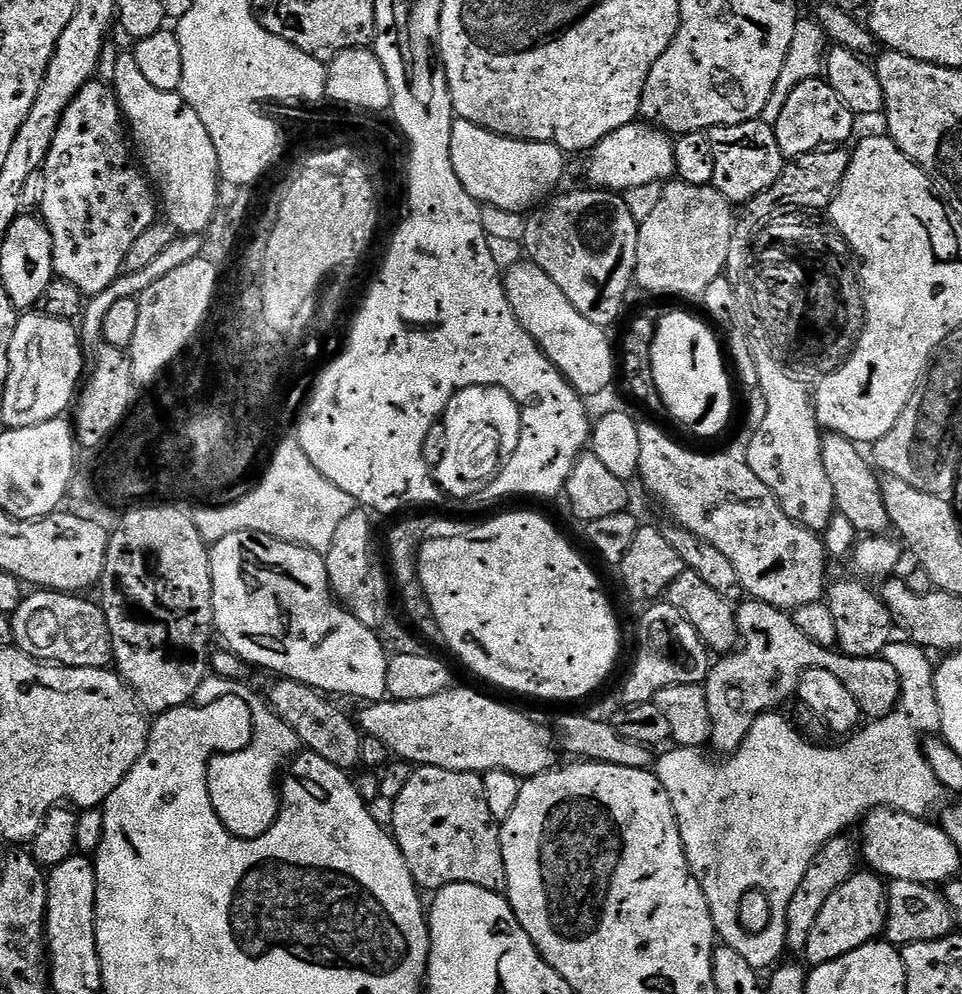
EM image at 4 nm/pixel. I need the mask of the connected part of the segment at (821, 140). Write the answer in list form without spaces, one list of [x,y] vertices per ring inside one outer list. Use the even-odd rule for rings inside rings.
[[[817,78],[794,86],[790,98],[786,98],[786,106],[782,106],[782,114],[778,114],[778,122],[774,127],[784,157],[795,158],[833,146],[847,145],[856,123],[857,117],[848,109],[846,102],[842,102],[842,98],[834,94],[827,79]]]

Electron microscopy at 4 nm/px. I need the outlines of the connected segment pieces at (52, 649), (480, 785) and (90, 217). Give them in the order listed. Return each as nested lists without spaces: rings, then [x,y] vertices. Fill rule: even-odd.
[[[36,590],[31,593],[33,596],[25,595],[21,599],[20,604],[15,612],[11,613],[10,619],[12,622],[12,639],[15,647],[24,652],[28,656],[32,656],[38,661],[47,662],[49,664],[59,664],[62,668],[107,668],[113,663],[112,659],[112,635],[108,629],[108,619],[104,617],[103,607],[99,603],[96,604],[92,600],[84,600],[83,595],[69,594],[67,592],[53,592],[51,590]]]
[[[438,766],[413,767],[402,794],[391,801],[392,824],[390,835],[402,850],[402,858],[410,866],[410,874],[421,889],[439,890],[451,884],[473,884],[491,892],[507,893],[508,864],[502,862],[500,824],[492,817],[492,804],[488,801],[485,777],[478,772],[442,770]]]
[[[107,83],[86,85],[65,112],[52,149],[44,159],[44,189],[40,192],[38,209],[54,241],[55,275],[73,284],[86,298],[102,294],[102,290],[121,276],[130,246],[134,246],[136,239],[158,220],[158,200],[153,185],[135,163],[131,164],[131,160],[134,156],[130,151],[130,136],[116,93]]]

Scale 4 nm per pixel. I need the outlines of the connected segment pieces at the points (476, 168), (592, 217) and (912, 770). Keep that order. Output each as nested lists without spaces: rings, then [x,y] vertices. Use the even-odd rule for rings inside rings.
[[[459,118],[452,121],[450,146],[454,174],[458,174],[462,186],[481,205],[489,204],[515,212],[535,209],[557,191],[555,188],[564,176],[565,153],[553,144],[531,144],[529,140],[495,136]]]
[[[611,190],[591,191],[557,195],[543,206],[537,207],[527,217],[526,238],[522,242],[522,248],[528,251],[527,259],[531,263],[537,264],[542,270],[546,270],[546,274],[550,274],[550,278],[554,278],[558,290],[562,290],[562,294],[570,298],[570,306],[574,306],[574,310],[578,310],[582,318],[590,318],[594,326],[608,330],[624,308],[628,287],[633,287],[634,284],[640,225],[634,214],[630,214],[623,195]]]
[[[899,642],[890,643],[884,647],[882,653],[883,660],[890,662],[890,666],[894,666],[894,670],[898,670],[898,678],[900,679],[900,701],[896,703],[895,708],[893,708],[887,716],[873,719],[871,722],[865,723],[855,734],[849,735],[847,739],[845,739],[848,741],[846,741],[841,748],[815,748],[810,741],[803,740],[794,729],[788,728],[787,722],[780,720],[781,713],[775,711],[767,712],[761,719],[757,720],[755,728],[748,731],[748,736],[740,743],[738,751],[731,753],[727,758],[721,759],[724,760],[721,764],[716,760],[711,760],[708,756],[703,756],[705,753],[699,748],[672,746],[664,750],[669,750],[669,752],[661,751],[659,755],[655,757],[654,775],[660,779],[661,789],[668,793],[669,802],[676,807],[676,831],[679,832],[682,838],[684,857],[688,859],[688,865],[694,874],[694,878],[698,882],[698,886],[702,890],[702,894],[706,894],[708,913],[716,927],[716,935],[722,941],[723,947],[738,950],[738,954],[742,954],[742,958],[746,958],[746,962],[750,962],[752,968],[763,970],[763,968],[769,967],[768,969],[771,969],[773,965],[781,959],[779,956],[782,954],[785,955],[786,910],[790,906],[790,898],[794,898],[794,893],[798,891],[798,886],[802,883],[802,877],[805,876],[806,870],[810,870],[810,862],[814,862],[818,850],[822,850],[822,846],[826,842],[830,842],[830,838],[841,835],[845,830],[848,830],[848,827],[850,827],[856,819],[857,823],[861,817],[876,808],[893,808],[899,812],[910,814],[911,816],[927,817],[929,814],[932,814],[928,812],[934,811],[936,807],[939,809],[941,805],[945,803],[943,800],[944,796],[946,797],[946,790],[938,782],[934,770],[930,770],[930,762],[924,757],[924,746],[922,743],[929,734],[940,732],[940,722],[936,706],[936,673],[934,671],[934,664],[928,661],[929,653],[921,648],[919,644],[913,644],[911,642],[903,643],[904,644],[899,644]],[[755,891],[764,892],[766,898],[770,898],[772,921],[766,930],[753,933],[745,932],[744,927],[740,924],[738,906],[747,892]]]

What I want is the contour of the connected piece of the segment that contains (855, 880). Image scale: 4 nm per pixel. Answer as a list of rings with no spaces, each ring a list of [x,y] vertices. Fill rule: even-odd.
[[[871,870],[857,871],[849,880],[842,882],[834,894],[822,906],[818,913],[818,919],[810,930],[810,939],[806,941],[802,956],[809,960],[809,965],[815,966],[834,962],[834,958],[842,958],[842,954],[850,954],[850,950],[858,950],[858,946],[866,946],[872,943],[885,931],[888,922],[888,890],[885,881]]]

